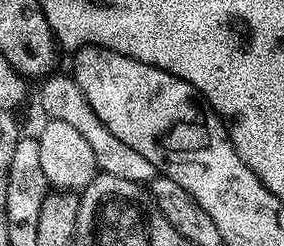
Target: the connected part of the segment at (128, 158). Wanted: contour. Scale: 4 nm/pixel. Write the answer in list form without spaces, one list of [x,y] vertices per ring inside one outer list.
[[[51,73],[41,80],[42,88],[38,91],[38,103],[42,106],[43,113],[46,114],[45,118],[64,121],[65,124],[72,125],[84,137],[84,140],[88,141],[99,172],[112,177],[124,177],[124,181],[143,185],[149,185],[153,179],[159,178],[156,165],[152,165],[152,161],[148,161],[142,154],[136,153],[136,149],[132,149],[132,145],[124,145],[124,141],[120,141],[120,137],[108,133],[104,121],[100,121],[100,117],[96,117],[92,105],[88,105],[88,97],[84,97],[80,85],[73,77],[69,74],[58,74]]]

